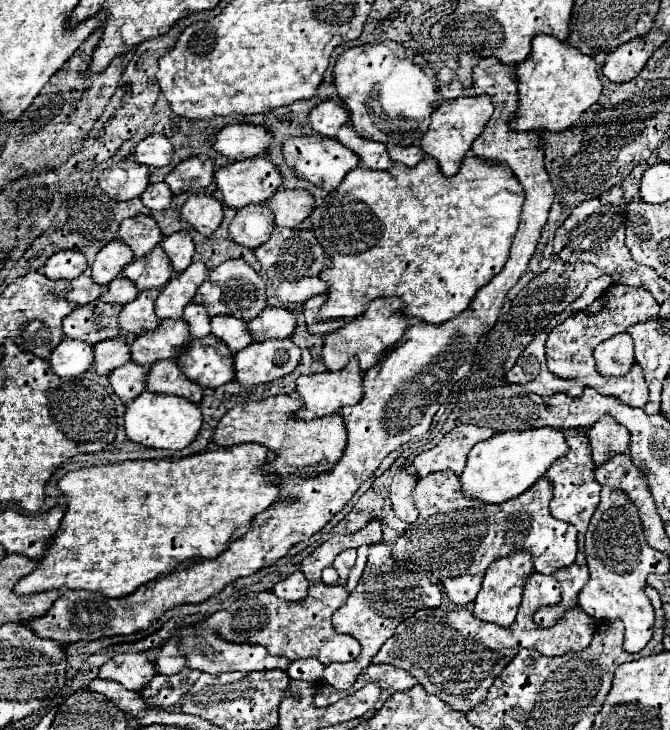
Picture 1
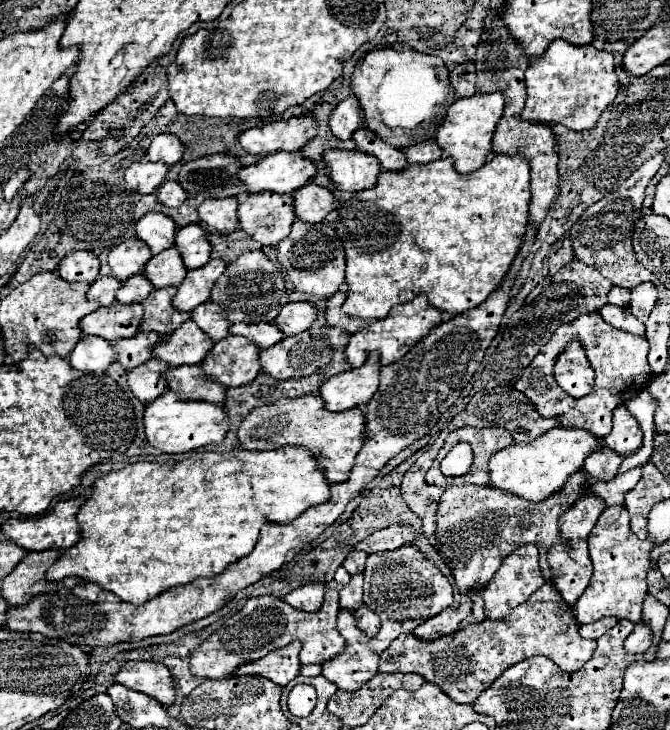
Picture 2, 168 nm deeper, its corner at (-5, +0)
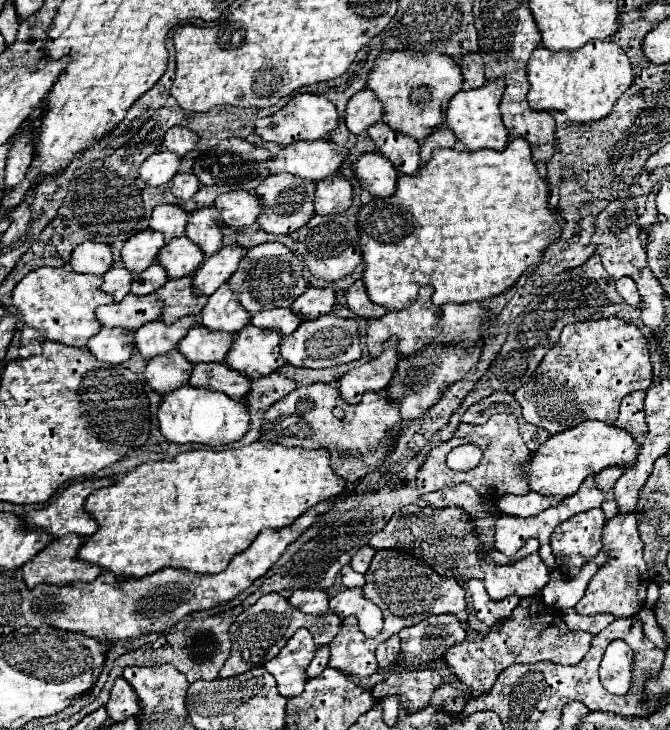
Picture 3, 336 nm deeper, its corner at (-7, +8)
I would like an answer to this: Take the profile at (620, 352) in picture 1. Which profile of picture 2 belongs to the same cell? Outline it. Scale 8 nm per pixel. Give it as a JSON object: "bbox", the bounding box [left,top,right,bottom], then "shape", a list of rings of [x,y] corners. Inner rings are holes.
{"bbox":[514,313,650,437],"shape":[[[588,313],[570,323],[560,325],[550,337],[550,341],[534,357],[534,361],[524,369],[524,375],[514,387],[522,391],[536,405],[542,417],[560,417],[562,419],[560,423],[566,429],[586,429],[596,437],[606,437],[612,429],[612,411],[618,405],[624,405],[630,397],[634,397],[634,393],[638,393],[638,389],[642,389],[644,383],[648,381],[650,365],[646,355],[648,355],[648,341],[644,337],[614,329],[612,325],[602,321],[600,313]],[[572,337],[578,337],[582,341],[596,376],[592,391],[580,399],[574,399],[566,391],[562,391],[552,375],[552,365],[558,353],[566,347],[568,339]]]}

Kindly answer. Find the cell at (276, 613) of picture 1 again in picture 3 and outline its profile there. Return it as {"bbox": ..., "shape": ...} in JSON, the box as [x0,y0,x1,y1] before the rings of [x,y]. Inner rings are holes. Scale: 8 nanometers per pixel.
{"bbox":[220,593,340,679],"shape":[[[268,593],[268,595],[262,595],[258,599],[256,605],[252,605],[250,609],[246,609],[238,619],[236,623],[230,627],[232,631],[232,655],[230,659],[226,661],[226,665],[222,667],[220,671],[220,677],[226,679],[226,677],[236,677],[240,673],[246,673],[248,669],[254,669],[254,667],[262,667],[266,661],[270,661],[272,657],[278,655],[278,651],[286,645],[286,641],[300,629],[300,627],[306,627],[312,635],[314,635],[314,643],[316,647],[320,645],[326,645],[330,643],[338,631],[340,631],[340,617],[334,615],[334,613],[326,613],[322,617],[316,617],[316,615],[306,615],[298,609],[294,609],[288,599],[284,599],[280,593]]]}

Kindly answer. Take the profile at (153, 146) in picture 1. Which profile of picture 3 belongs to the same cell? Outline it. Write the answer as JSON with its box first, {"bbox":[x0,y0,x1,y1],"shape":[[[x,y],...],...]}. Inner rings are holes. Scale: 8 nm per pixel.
{"bbox":[162,127,200,157],"shape":[[[172,127],[166,131],[162,145],[164,145],[164,149],[178,153],[178,157],[184,157],[188,151],[196,149],[198,141],[200,141],[200,137],[194,131],[186,129],[186,127]]]}

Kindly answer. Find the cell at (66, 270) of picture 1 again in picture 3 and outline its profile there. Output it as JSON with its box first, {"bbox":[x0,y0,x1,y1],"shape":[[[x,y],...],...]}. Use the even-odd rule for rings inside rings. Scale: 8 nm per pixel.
{"bbox":[70,243,112,275],"shape":[[[84,243],[72,251],[70,267],[76,273],[104,275],[112,267],[112,249],[104,243]]]}

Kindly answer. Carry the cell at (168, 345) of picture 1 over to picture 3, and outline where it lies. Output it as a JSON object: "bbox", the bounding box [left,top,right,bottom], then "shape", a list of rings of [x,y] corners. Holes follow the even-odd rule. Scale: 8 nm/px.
{"bbox":[178,327,234,363],"shape":[[[192,327],[180,341],[178,351],[192,363],[222,363],[232,347],[234,333],[210,331],[206,327]]]}

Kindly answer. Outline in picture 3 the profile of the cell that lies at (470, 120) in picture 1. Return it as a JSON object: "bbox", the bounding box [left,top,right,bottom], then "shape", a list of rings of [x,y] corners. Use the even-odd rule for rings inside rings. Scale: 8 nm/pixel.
{"bbox":[448,79,508,151],"shape":[[[496,79],[490,81],[478,89],[472,91],[460,91],[452,97],[450,107],[448,107],[448,127],[456,133],[458,141],[462,141],[466,145],[468,151],[478,151],[478,149],[496,149],[502,151],[508,143],[508,129],[502,123],[500,117],[500,99],[504,95],[504,79]]]}

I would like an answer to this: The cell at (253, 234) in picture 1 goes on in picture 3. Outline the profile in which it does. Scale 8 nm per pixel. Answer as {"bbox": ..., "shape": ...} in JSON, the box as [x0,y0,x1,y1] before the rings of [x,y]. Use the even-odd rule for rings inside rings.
{"bbox":[256,173,316,235],"shape":[[[286,173],[268,175],[256,187],[256,195],[260,197],[262,203],[262,213],[258,217],[260,229],[264,229],[266,233],[290,235],[296,229],[304,227],[314,217],[314,191],[316,191],[316,181],[300,181],[300,177],[292,177]]]}

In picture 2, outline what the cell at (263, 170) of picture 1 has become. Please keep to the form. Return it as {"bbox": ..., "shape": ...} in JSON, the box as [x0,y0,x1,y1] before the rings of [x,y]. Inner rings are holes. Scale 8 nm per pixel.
{"bbox":[238,151,314,195],"shape":[[[280,151],[264,157],[256,165],[242,167],[238,171],[238,179],[250,195],[258,195],[262,191],[292,193],[306,185],[314,173],[314,163],[302,157],[302,153]]]}

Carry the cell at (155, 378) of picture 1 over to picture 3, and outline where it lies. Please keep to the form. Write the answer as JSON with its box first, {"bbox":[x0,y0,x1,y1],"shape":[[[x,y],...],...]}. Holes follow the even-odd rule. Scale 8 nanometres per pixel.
{"bbox":[190,363,252,399],"shape":[[[200,363],[200,365],[194,365],[190,385],[200,387],[200,389],[222,391],[232,399],[244,399],[248,395],[248,389],[252,389],[248,377],[244,377],[236,369],[230,369],[224,363]]]}

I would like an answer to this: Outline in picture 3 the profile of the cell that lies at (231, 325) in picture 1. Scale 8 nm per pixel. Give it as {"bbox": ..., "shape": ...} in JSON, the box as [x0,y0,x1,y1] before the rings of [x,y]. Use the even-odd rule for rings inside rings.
{"bbox":[252,309,302,335],"shape":[[[272,309],[272,311],[260,311],[254,313],[252,325],[264,327],[264,329],[278,329],[278,333],[290,335],[298,329],[302,319],[292,309]]]}

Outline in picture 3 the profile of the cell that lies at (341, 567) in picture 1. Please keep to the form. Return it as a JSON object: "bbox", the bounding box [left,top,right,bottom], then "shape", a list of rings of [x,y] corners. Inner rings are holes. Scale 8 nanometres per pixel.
{"bbox":[350,545,376,573],"shape":[[[366,545],[366,547],[362,547],[362,549],[352,557],[350,567],[352,567],[354,571],[358,571],[358,573],[366,573],[366,569],[368,569],[368,565],[370,565],[370,561],[372,561],[374,555],[376,555],[376,551],[374,551],[370,545]]]}

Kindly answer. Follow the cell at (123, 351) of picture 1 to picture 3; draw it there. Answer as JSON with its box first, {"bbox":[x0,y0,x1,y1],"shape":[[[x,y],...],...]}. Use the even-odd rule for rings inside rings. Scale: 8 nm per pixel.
{"bbox":[136,315,202,359],"shape":[[[196,315],[182,317],[180,321],[172,323],[170,327],[164,325],[162,321],[146,323],[144,327],[140,327],[136,331],[136,349],[146,359],[164,355],[164,353],[176,349],[176,345],[186,337],[190,327],[194,327],[194,325],[202,325],[200,317],[196,317]]]}

